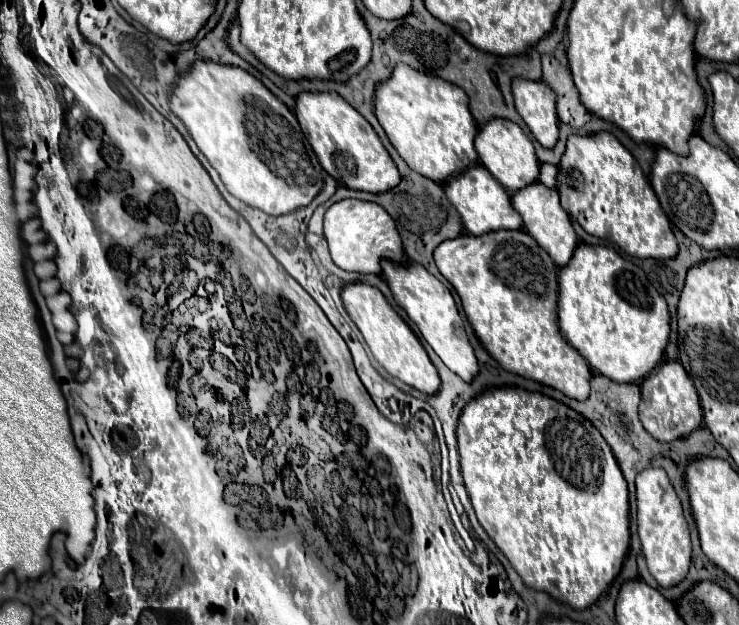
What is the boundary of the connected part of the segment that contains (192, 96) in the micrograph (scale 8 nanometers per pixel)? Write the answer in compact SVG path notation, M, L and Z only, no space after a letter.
M199 61L191 71L179 77L169 101L171 111L189 127L193 141L207 161L217 169L227 191L243 203L261 209L267 215L285 215L305 207L323 189L323 167L317 161L297 117L287 109L259 79L239 67Z

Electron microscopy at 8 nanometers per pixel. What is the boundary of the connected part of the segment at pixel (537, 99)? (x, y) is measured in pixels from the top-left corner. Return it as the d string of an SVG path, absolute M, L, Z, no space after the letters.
M515 79L513 97L517 113L523 117L535 139L553 149L559 137L559 119L555 113L555 91L551 91L543 81Z

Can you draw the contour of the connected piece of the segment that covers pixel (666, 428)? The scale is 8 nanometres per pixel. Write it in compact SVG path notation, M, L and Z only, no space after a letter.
M667 361L667 363L659 365L647 379L643 379L639 419L641 419L643 427L657 441L685 439L691 431L701 427L703 415L701 415L699 395L695 391L693 381L689 379L687 371L683 369L683 365L679 361Z

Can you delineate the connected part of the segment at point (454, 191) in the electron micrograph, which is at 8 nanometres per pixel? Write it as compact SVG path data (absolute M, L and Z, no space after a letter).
M471 167L459 175L455 175L447 185L447 199L451 199L451 203L457 207L465 231L471 235L485 235L489 231L497 231L497 229L521 229L523 221L517 215L517 211L511 205L511 197L509 193L495 181L495 177L483 167Z

